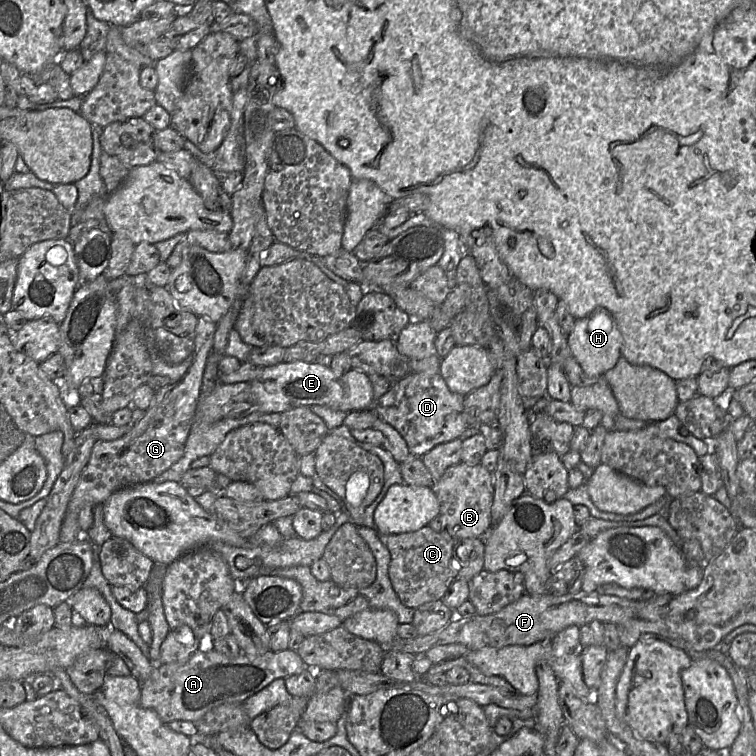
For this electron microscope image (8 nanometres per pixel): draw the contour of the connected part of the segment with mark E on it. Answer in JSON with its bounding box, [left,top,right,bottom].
[250,361,374,413]

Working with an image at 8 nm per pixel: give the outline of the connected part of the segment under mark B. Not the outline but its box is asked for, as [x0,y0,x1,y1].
[431,462,494,540]

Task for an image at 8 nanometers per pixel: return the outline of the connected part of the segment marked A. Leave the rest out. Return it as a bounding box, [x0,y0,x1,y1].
[140,649,309,723]

